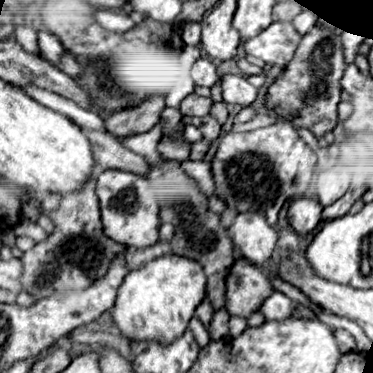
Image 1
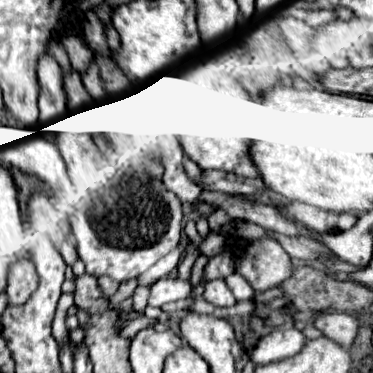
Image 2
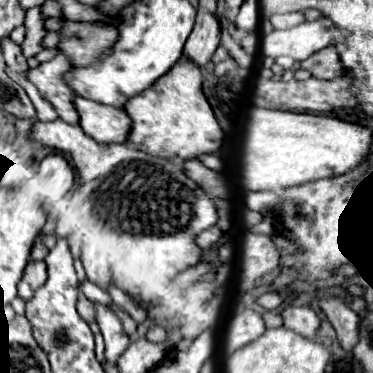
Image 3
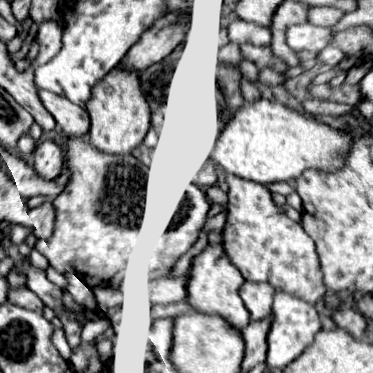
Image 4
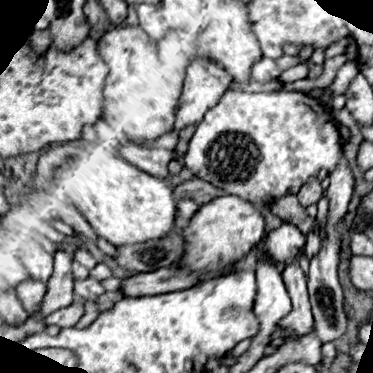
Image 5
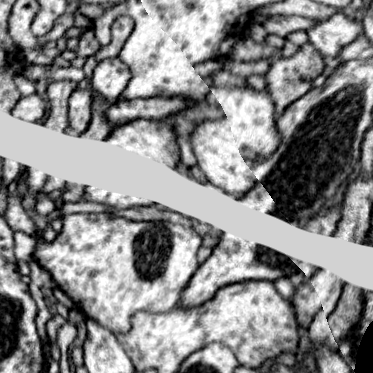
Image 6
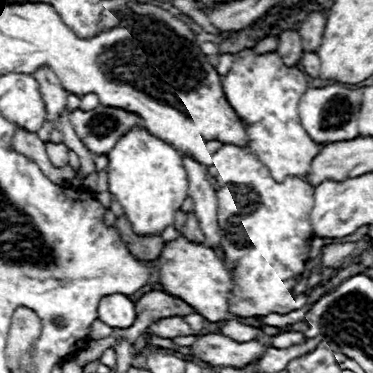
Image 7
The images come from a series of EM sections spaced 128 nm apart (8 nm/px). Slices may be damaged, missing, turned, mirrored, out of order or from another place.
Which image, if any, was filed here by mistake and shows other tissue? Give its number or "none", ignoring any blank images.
none

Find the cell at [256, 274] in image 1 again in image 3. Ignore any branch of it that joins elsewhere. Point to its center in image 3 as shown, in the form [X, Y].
[46, 80]

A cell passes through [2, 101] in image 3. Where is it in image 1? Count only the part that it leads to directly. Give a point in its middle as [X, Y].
[281, 367]

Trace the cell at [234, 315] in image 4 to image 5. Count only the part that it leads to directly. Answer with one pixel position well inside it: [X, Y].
[204, 80]

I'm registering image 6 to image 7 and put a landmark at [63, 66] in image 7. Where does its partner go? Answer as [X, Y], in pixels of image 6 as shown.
[358, 66]

